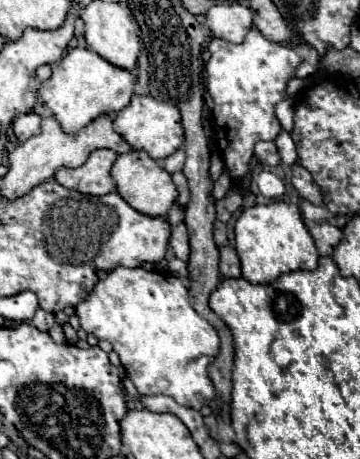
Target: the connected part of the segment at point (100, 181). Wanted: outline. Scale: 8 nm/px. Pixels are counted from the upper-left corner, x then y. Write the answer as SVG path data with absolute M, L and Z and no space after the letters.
M96 149L90 153L84 167L58 169L56 181L68 189L76 189L86 195L106 195L116 187L110 177L110 167L116 157L118 155L110 149Z

